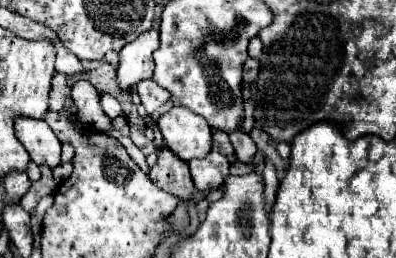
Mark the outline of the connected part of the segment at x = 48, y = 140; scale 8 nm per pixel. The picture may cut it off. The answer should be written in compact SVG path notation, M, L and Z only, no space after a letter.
M16 118L16 138L22 142L34 164L50 170L60 164L60 140L44 120Z

